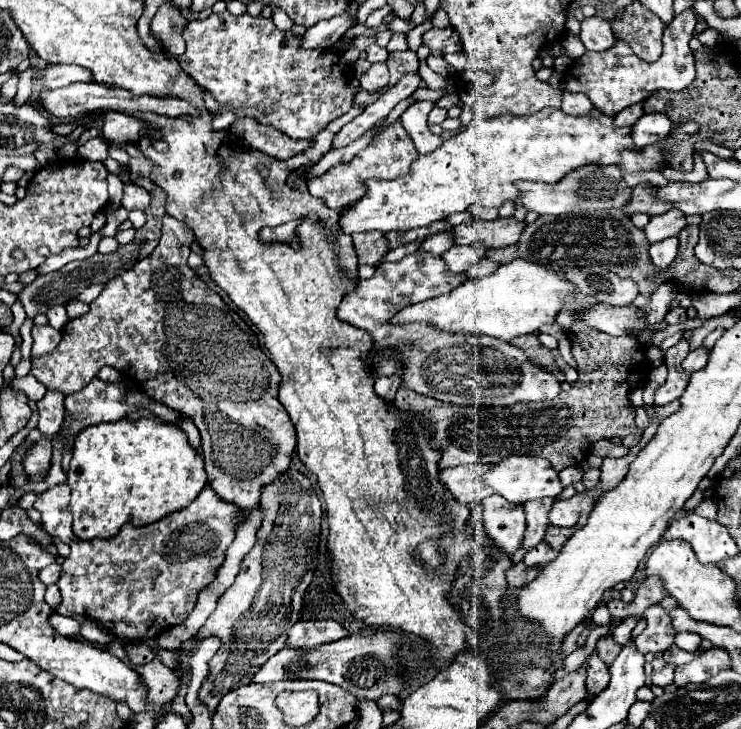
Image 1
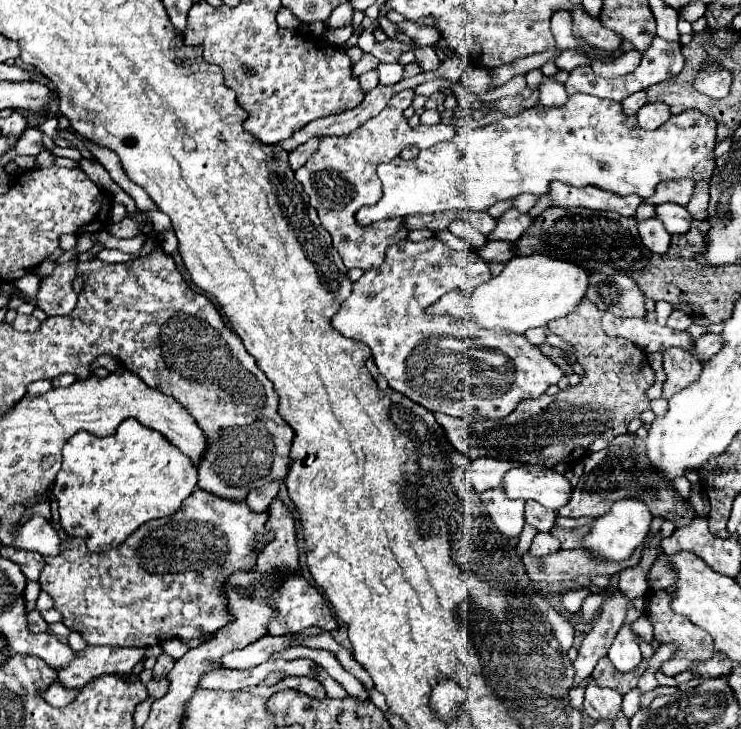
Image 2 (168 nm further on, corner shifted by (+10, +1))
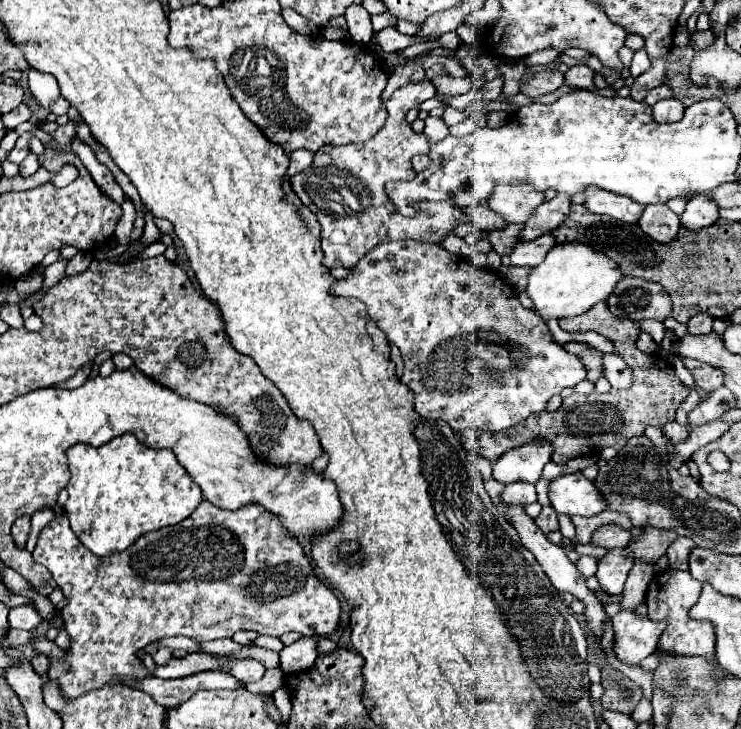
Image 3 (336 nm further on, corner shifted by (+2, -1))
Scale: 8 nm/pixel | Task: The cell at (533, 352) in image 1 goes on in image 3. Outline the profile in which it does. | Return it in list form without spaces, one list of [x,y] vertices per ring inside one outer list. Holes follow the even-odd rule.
[[[584,353],[584,355],[578,355],[578,359],[584,363],[586,371],[588,371],[588,381],[596,381],[598,377],[602,377],[602,361],[600,361],[600,355],[598,353]]]

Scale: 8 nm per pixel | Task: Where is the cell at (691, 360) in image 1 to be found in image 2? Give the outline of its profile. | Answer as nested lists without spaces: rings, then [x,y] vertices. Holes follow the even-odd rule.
[[[712,333],[702,335],[700,339],[696,339],[696,353],[694,353],[694,357],[696,357],[698,361],[708,361],[708,359],[714,357],[722,347],[724,347],[724,341],[720,339],[720,335],[712,335]]]

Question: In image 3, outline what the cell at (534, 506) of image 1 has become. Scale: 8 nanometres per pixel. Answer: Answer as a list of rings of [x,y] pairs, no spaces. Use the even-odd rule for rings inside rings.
[[[548,505],[542,509],[542,513],[534,519],[536,525],[544,531],[544,533],[550,533],[550,531],[558,531],[558,515],[556,511]]]

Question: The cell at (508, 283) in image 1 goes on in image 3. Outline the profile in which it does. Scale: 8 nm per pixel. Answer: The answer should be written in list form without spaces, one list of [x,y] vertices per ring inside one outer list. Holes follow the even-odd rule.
[[[562,243],[554,245],[544,261],[530,269],[526,295],[532,299],[532,311],[546,323],[548,319],[564,319],[586,313],[598,301],[606,301],[606,297],[614,291],[614,285],[624,275],[608,257],[592,251],[584,243]]]

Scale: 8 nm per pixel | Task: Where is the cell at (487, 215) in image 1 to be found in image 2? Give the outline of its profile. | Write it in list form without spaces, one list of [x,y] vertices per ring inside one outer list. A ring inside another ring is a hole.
[[[468,211],[468,215],[466,215],[466,221],[474,227],[474,229],[478,229],[482,235],[488,235],[494,227],[496,227],[496,219],[492,219],[486,211],[482,211],[482,213],[476,213],[476,211]]]

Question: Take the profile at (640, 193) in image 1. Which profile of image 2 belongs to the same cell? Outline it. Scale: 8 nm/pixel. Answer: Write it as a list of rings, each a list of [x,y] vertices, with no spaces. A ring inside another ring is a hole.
[[[694,179],[664,181],[664,183],[660,183],[660,185],[658,185],[656,195],[648,197],[648,201],[646,201],[646,203],[660,205],[660,203],[672,201],[672,203],[678,203],[678,205],[688,205],[688,201],[690,201],[690,199],[692,199],[692,195],[694,195],[696,183],[698,183],[698,181],[694,181]]]

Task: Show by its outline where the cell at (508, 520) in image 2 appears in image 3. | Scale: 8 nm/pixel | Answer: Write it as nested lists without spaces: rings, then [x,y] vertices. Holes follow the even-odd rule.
[[[516,481],[516,483],[510,483],[510,485],[504,487],[502,499],[504,499],[504,503],[526,507],[526,505],[530,505],[530,503],[536,501],[536,489],[534,489],[532,483]]]

